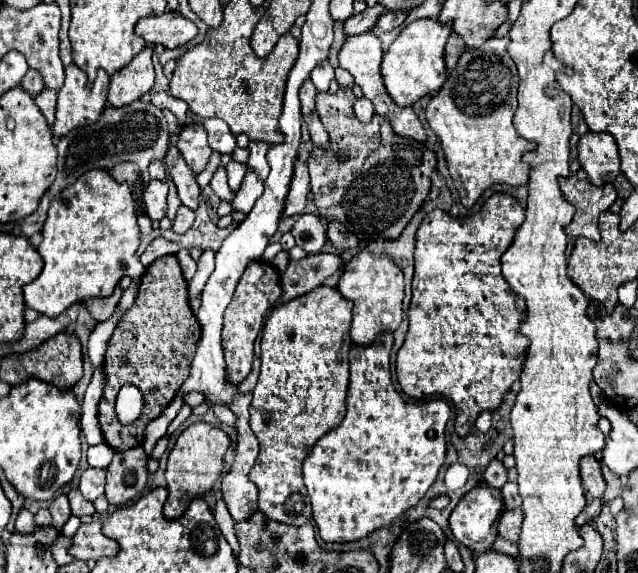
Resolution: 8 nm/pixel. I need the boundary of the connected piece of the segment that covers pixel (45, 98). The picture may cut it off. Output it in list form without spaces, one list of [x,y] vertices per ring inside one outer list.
[[[48,88],[36,96],[36,104],[38,104],[40,112],[46,116],[46,120],[48,120],[48,126],[52,126],[52,124],[54,124],[56,96],[58,96],[58,92],[56,92],[56,90],[48,90]]]

